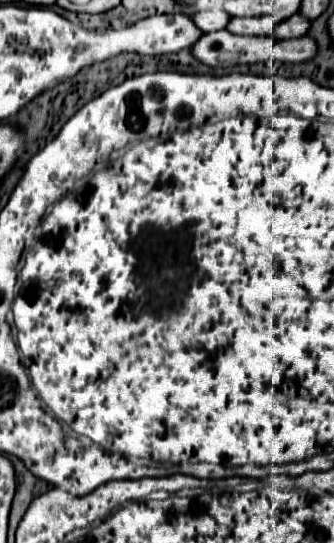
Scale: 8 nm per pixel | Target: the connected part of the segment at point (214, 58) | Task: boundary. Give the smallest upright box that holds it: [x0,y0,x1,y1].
[190,29,272,67]

